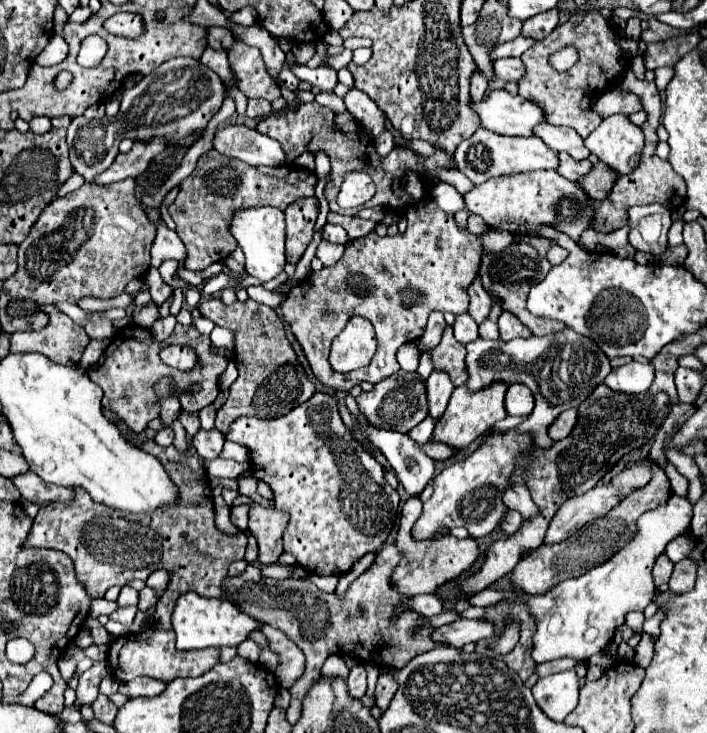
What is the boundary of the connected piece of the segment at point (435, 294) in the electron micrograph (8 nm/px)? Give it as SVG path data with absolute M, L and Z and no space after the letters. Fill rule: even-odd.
M432 202L416 204L414 208L410 208L410 222L408 222L406 234L380 238L376 232L370 232L368 236L346 244L346 252L336 266L322 268L320 272L312 272L306 284L298 284L292 290L290 298L282 306L282 314L290 326L292 334L300 342L300 346L308 358L308 364L312 368L312 374L324 386L328 386L334 392L338 392L338 390L348 392L350 388L354 388L360 382L376 384L376 382L380 382L380 380L384 380L384 378L388 378L400 370L400 364L396 362L398 348L406 342L414 342L418 336L422 336L422 332L426 328L426 320L428 320L432 310L452 312L452 314L462 314L468 310L470 300L466 294L466 286L470 286L470 282L478 274L480 254L482 254L480 238L474 236L472 232L468 232L466 228L458 228L454 214L440 210ZM406 286L418 288L424 294L420 298L420 302L408 310L400 304L400 296L398 296L398 292ZM352 316L362 316L362 318L372 322L376 338L378 338L378 350L376 350L374 360L370 362L369 366L342 374L342 372L332 370L332 366L328 362L328 352L330 352L330 344L332 344L334 336L338 336L340 330L344 330L344 326L348 324L348 320Z

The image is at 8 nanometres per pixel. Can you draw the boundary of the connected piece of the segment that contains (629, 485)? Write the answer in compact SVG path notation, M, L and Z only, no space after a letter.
M644 460L636 462L634 466L614 474L614 478L610 478L608 484L598 484L596 488L592 488L590 492L582 494L582 496L572 496L570 500L562 502L562 506L558 508L556 516L550 520L550 526L548 526L548 532L546 532L546 542L544 544L556 544L556 542L562 542L566 538L570 538L572 534L576 534L584 524L596 520L596 518L602 518L604 514L608 514L614 506L620 504L620 500L624 496L628 496L632 490L638 490L642 486L646 486L652 478L652 470L648 468L648 464Z

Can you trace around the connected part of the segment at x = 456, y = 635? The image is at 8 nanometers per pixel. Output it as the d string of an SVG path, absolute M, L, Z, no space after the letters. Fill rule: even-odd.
M454 620L446 626L436 628L430 638L434 638L434 642L440 642L444 646L452 646L452 648L460 648L464 644L476 642L480 638L492 638L494 636L494 626L490 622L482 622L482 620Z

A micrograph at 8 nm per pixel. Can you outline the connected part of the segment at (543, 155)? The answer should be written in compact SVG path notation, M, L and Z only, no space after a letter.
M478 128L470 138L460 142L460 146L454 152L454 160L456 160L458 170L462 174L466 174L474 184L486 182L486 180L502 176L502 174L558 168L558 154L554 150L550 150L538 136L510 138L510 136L494 134L484 128Z

